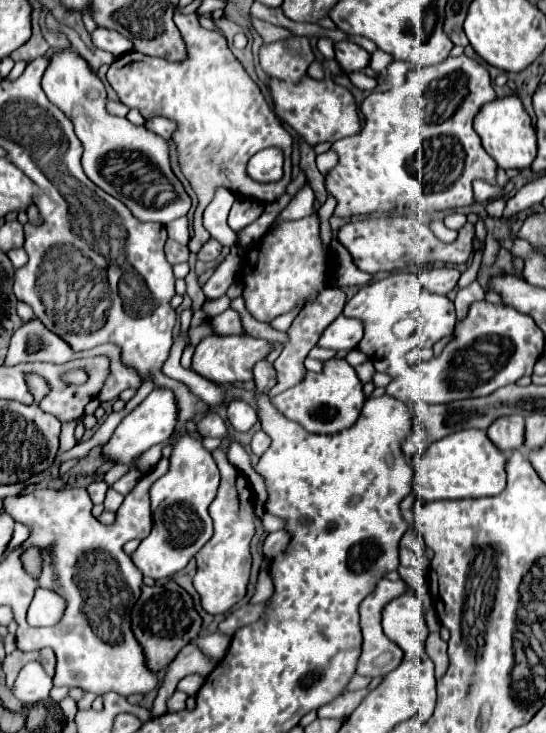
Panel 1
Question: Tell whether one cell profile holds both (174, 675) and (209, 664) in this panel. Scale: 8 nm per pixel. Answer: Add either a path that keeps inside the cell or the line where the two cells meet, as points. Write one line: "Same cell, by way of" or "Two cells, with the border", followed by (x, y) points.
Same cell, by way of (192, 665)

